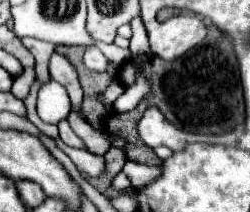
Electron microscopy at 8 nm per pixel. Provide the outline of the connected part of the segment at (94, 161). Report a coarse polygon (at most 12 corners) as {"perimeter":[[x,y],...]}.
{"perimeter":[[55,139],[63,153],[89,177],[99,177],[105,171],[103,157],[89,155],[85,149],[61,143]]}

